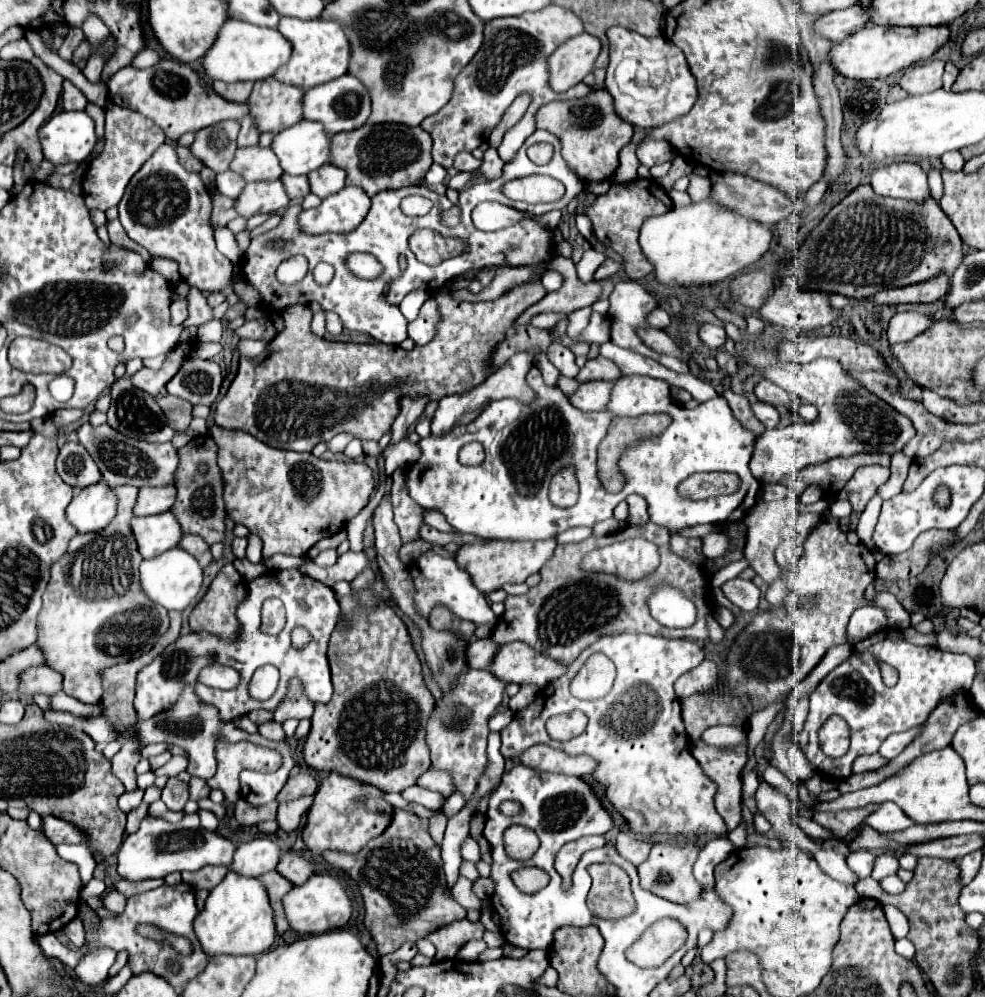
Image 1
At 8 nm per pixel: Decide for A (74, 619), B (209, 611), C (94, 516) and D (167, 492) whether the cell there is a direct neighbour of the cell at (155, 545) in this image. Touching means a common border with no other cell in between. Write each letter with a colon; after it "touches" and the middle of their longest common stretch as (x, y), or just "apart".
A: touches (135, 538)
B: apart
C: apart
D: touches (152, 515)

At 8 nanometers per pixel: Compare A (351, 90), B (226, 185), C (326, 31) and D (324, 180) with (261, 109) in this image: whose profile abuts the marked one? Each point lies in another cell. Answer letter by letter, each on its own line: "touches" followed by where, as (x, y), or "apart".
A: touches (303, 104)
B: apart
C: touches (289, 83)
D: apart

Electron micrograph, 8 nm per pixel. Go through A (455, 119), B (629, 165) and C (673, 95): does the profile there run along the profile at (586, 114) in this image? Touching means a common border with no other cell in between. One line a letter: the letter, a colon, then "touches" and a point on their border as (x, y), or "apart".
A: touches (553, 101)
B: touches (618, 159)
C: touches (616, 110)

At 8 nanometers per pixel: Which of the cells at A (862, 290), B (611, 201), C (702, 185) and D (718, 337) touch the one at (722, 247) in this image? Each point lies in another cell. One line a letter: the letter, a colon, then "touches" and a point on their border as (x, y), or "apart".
A: touches (739, 272)
B: touches (639, 235)
C: touches (701, 199)
D: apart

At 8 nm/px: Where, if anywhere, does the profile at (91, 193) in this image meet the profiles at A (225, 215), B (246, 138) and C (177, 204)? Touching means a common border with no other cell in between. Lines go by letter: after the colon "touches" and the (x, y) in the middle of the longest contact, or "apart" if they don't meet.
A: apart
B: apart
C: touches (138, 170)

